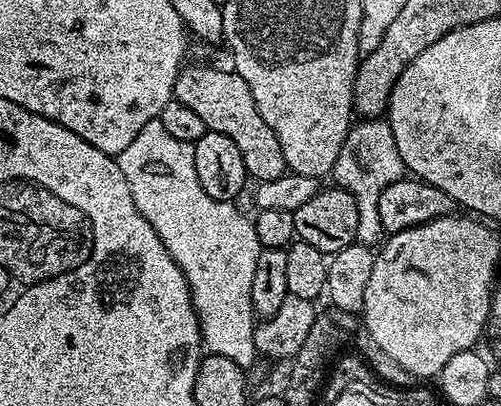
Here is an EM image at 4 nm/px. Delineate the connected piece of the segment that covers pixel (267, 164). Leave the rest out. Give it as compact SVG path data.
M184 65L175 80L174 101L186 104L201 120L205 120L208 130L221 132L221 136L229 136L233 144L241 152L241 160L245 160L248 179L256 183L277 180L288 173L285 155L281 153L281 143L273 136L273 128L265 124L261 112L257 112L257 104L253 104L253 92L249 92L249 84L241 80L234 69L214 70L211 66Z

